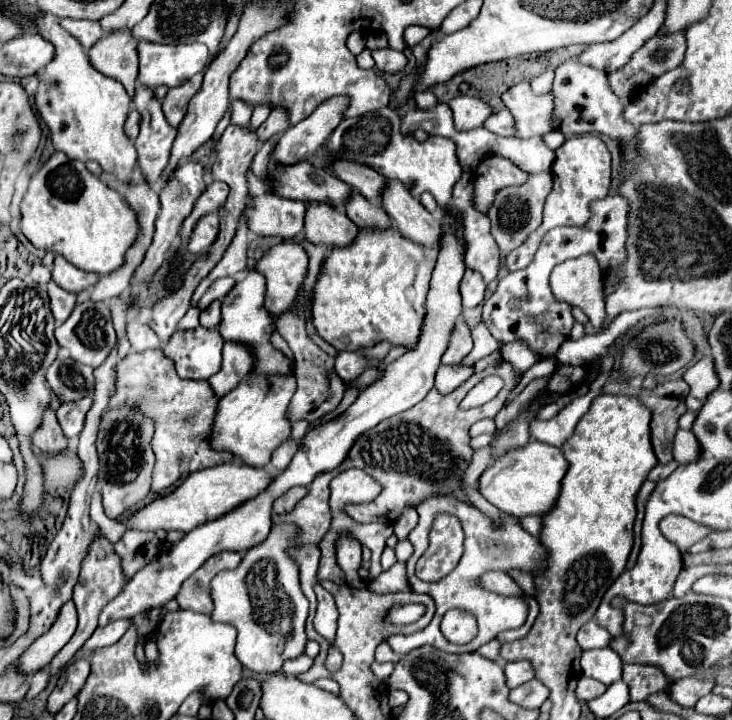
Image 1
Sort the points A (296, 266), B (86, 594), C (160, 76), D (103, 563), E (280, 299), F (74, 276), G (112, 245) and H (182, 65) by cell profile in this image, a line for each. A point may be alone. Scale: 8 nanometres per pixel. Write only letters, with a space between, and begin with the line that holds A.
A E
B D
C H
F
G

